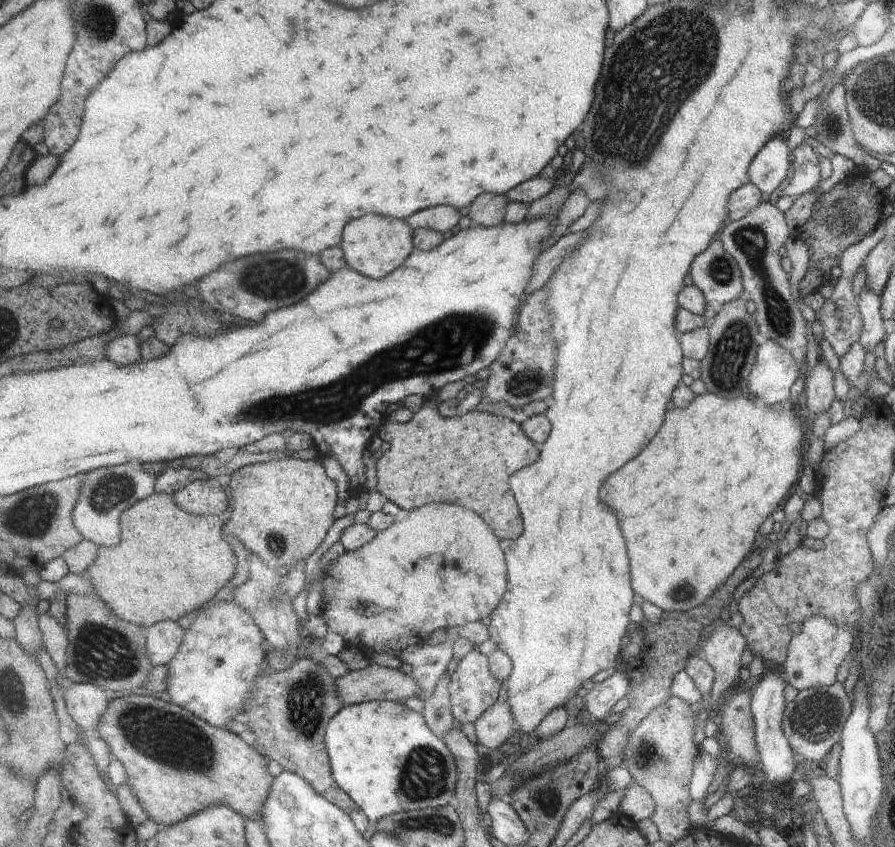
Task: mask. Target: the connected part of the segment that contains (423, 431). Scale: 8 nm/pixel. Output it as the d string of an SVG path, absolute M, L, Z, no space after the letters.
M427 399L421 410L412 413L406 423L385 420L380 426L377 435L384 441L385 447L380 459L376 461L378 491L408 511L431 502L463 504L467 508L473 508L475 512L481 512L481 516L485 516L485 520L493 524L493 530L497 532L497 536L501 536L501 540L519 538L523 534L523 518L511 492L509 478L513 472L539 460L537 446L527 438L524 428L510 418L477 411L459 418L443 418L437 411L438 403L437 399Z

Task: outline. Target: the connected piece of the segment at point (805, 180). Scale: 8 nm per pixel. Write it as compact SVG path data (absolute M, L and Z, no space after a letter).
M798 141L790 152L790 173L787 176L789 183L783 188L783 196L799 196L809 192L820 181L817 156L811 148L810 141Z

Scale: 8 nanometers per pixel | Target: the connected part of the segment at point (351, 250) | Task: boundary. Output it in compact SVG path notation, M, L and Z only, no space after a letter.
M367 215L352 220L344 230L341 246L346 254L348 266L369 278L385 278L395 272L414 251L414 229L403 219L393 216Z

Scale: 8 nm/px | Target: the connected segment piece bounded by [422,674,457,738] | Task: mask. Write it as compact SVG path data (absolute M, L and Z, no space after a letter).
M444 674L437 684L435 694L425 703L422 714L428 721L429 728L432 728L439 738L445 738L445 734L457 725L451 708L450 684L451 675Z

